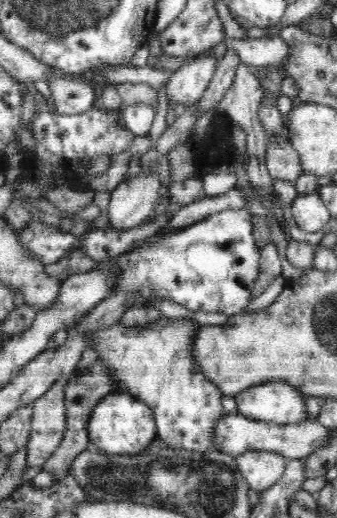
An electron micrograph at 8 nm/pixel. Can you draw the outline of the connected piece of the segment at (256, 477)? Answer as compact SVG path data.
M248 451L236 458L239 475L249 490L263 494L281 480L288 461L277 452Z

